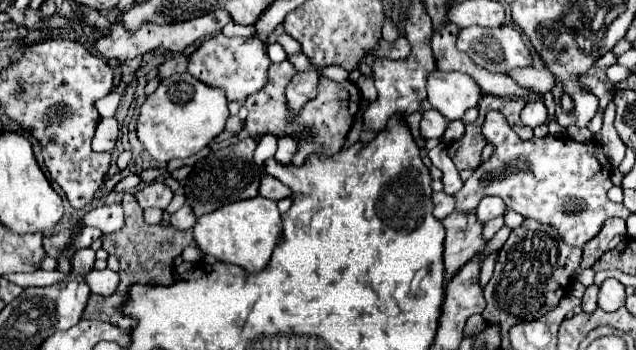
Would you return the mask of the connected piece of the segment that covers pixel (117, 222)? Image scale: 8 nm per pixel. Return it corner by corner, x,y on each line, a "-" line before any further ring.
103,205
103,207
91,209
81,219
81,223
101,229
101,237
109,235
123,227
123,209
121,209
121,205

